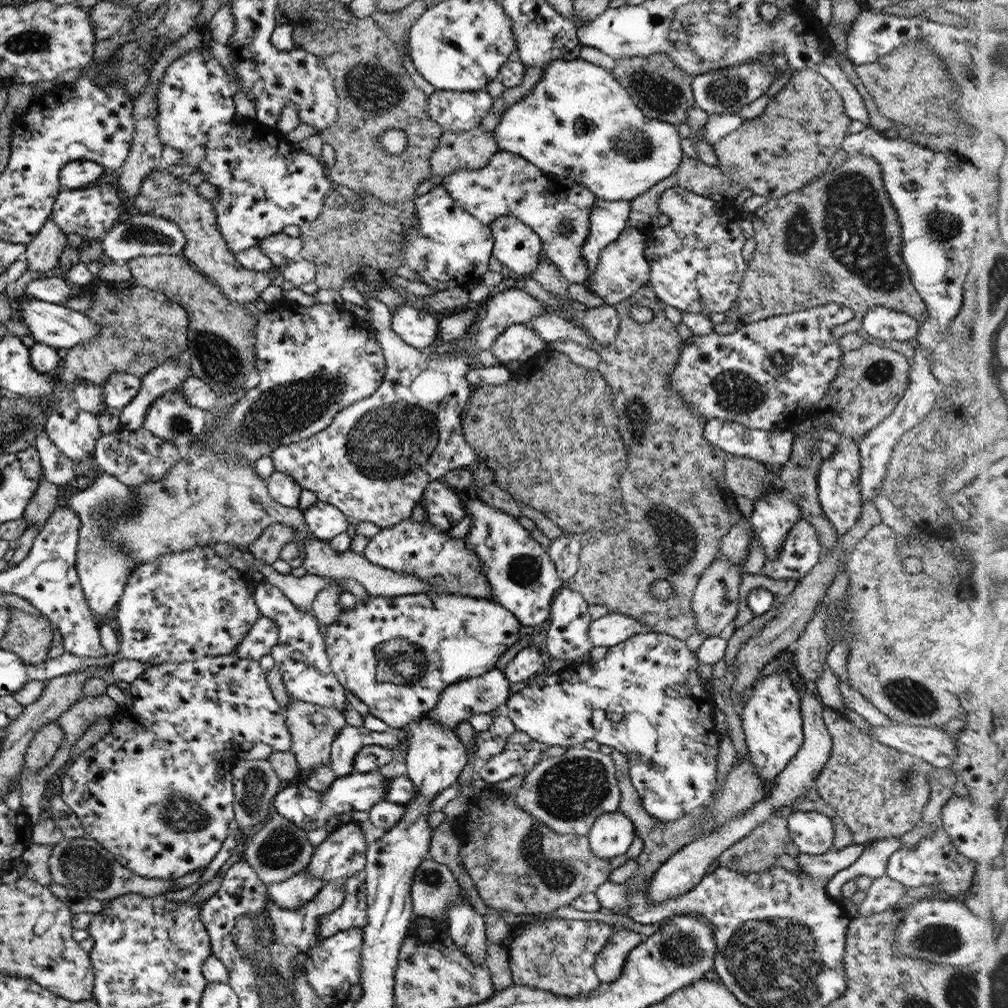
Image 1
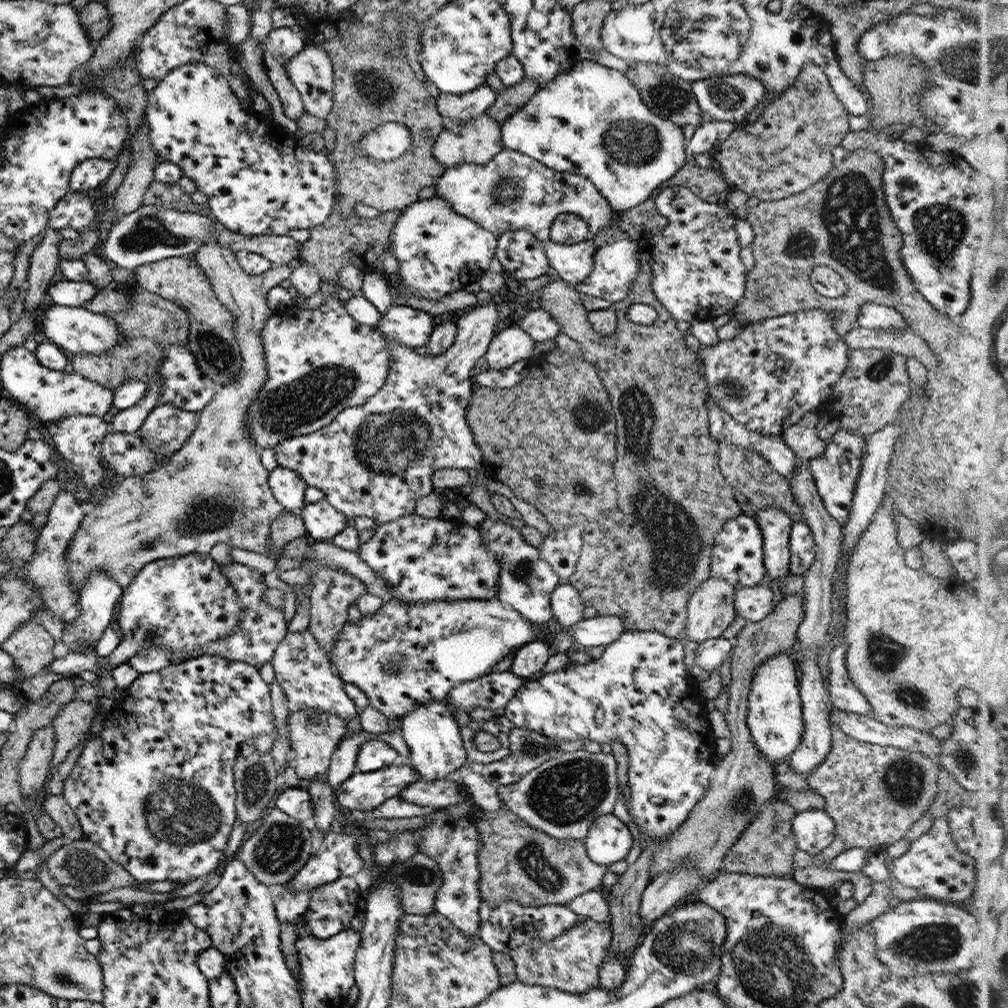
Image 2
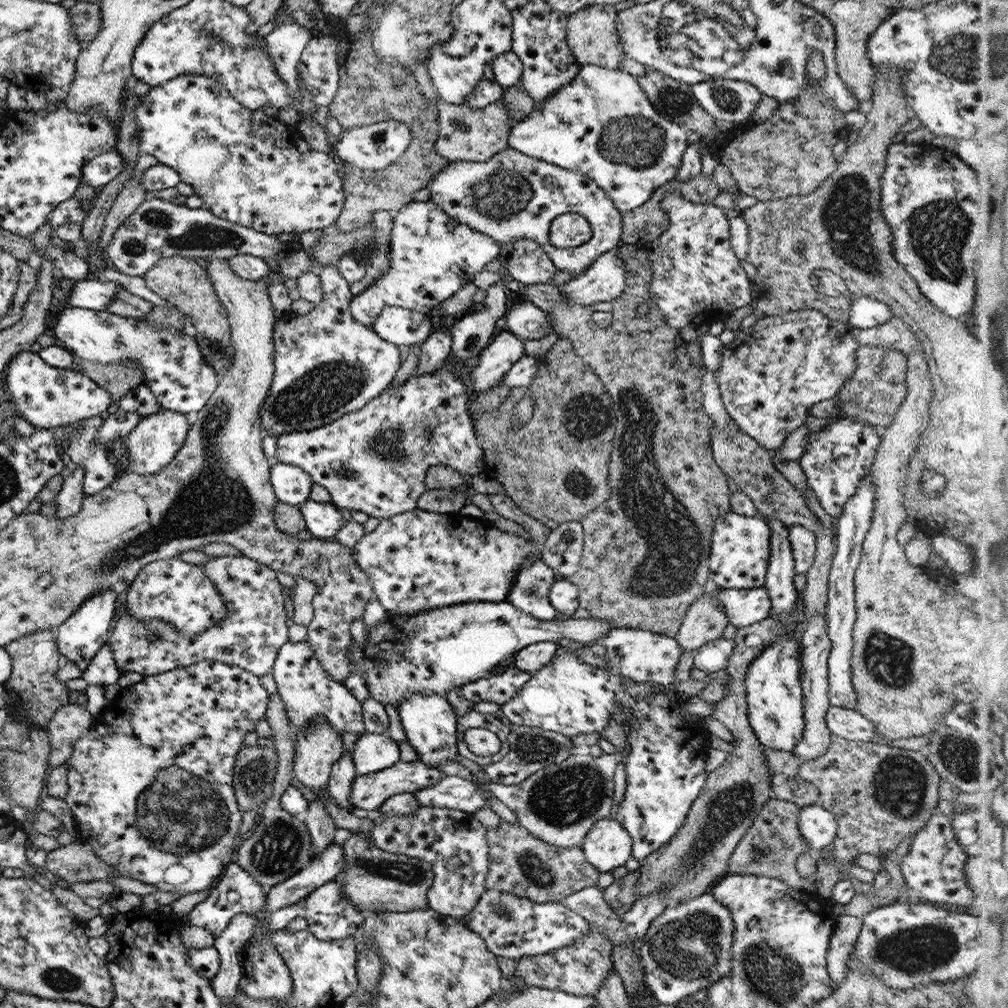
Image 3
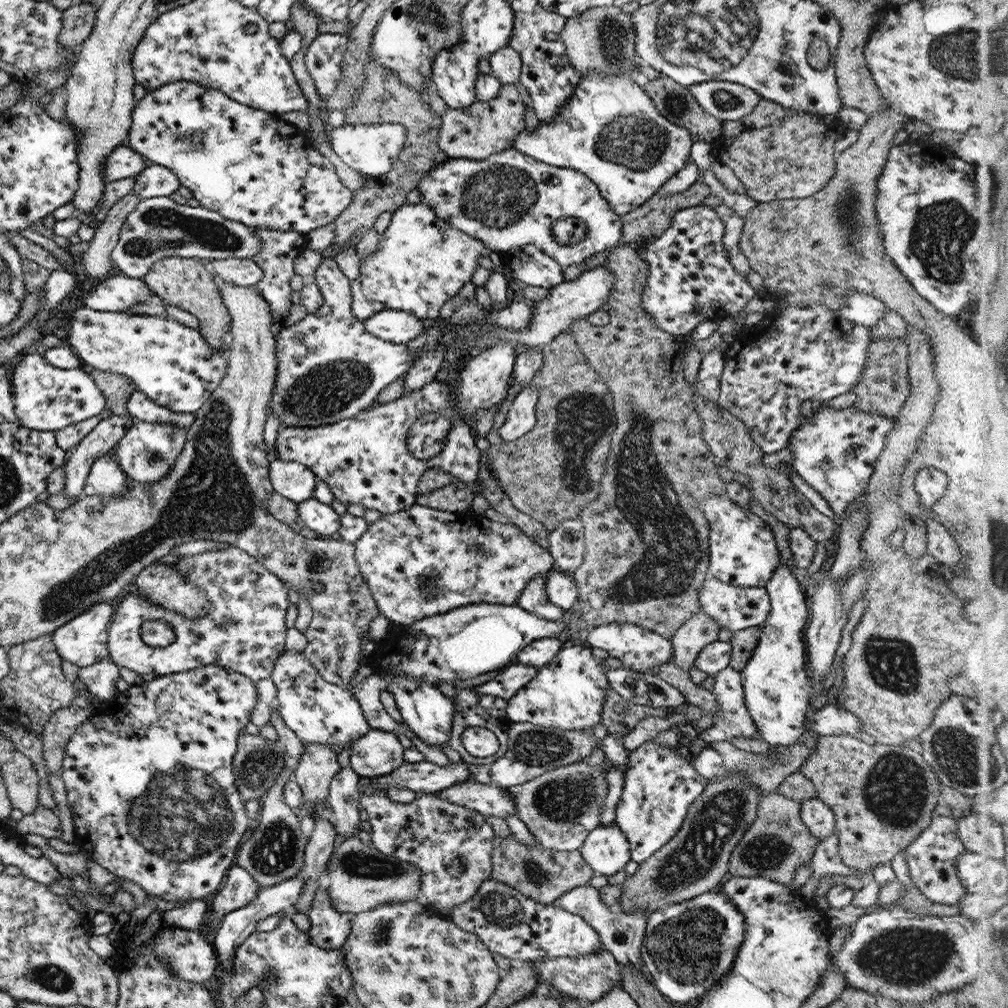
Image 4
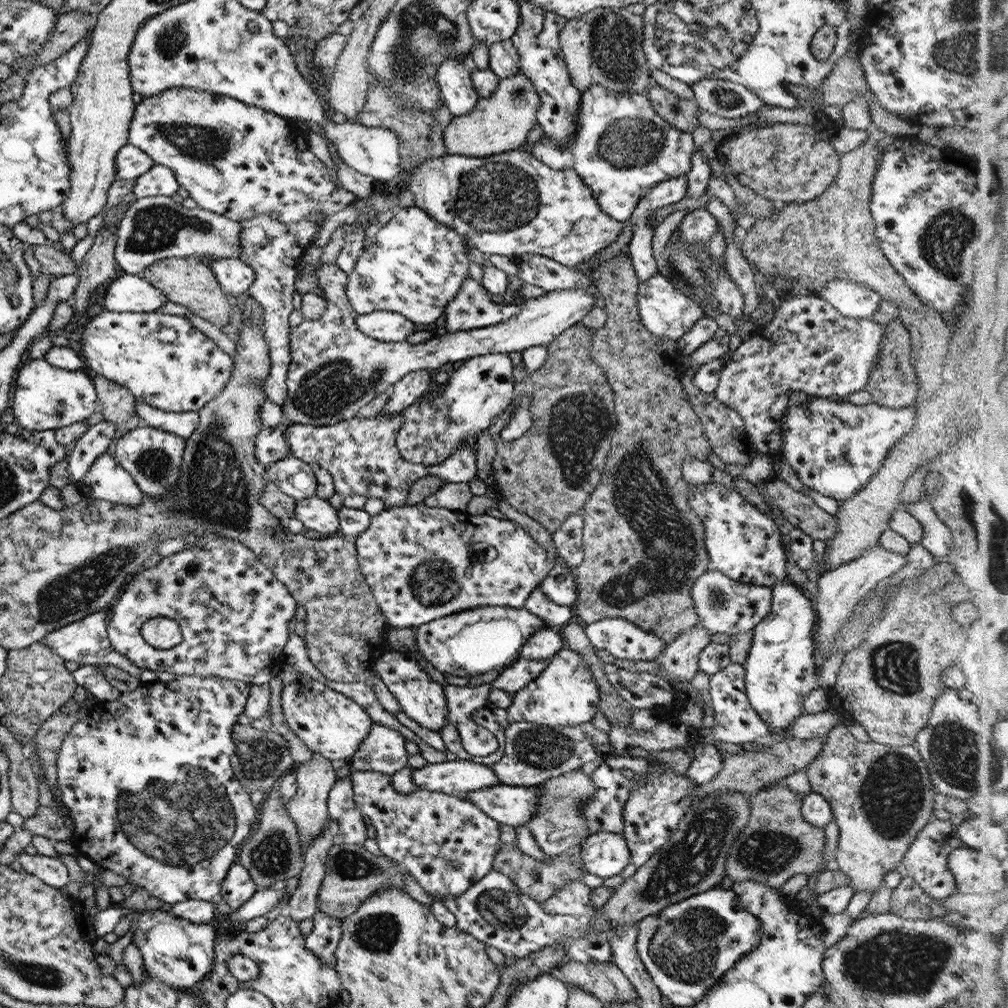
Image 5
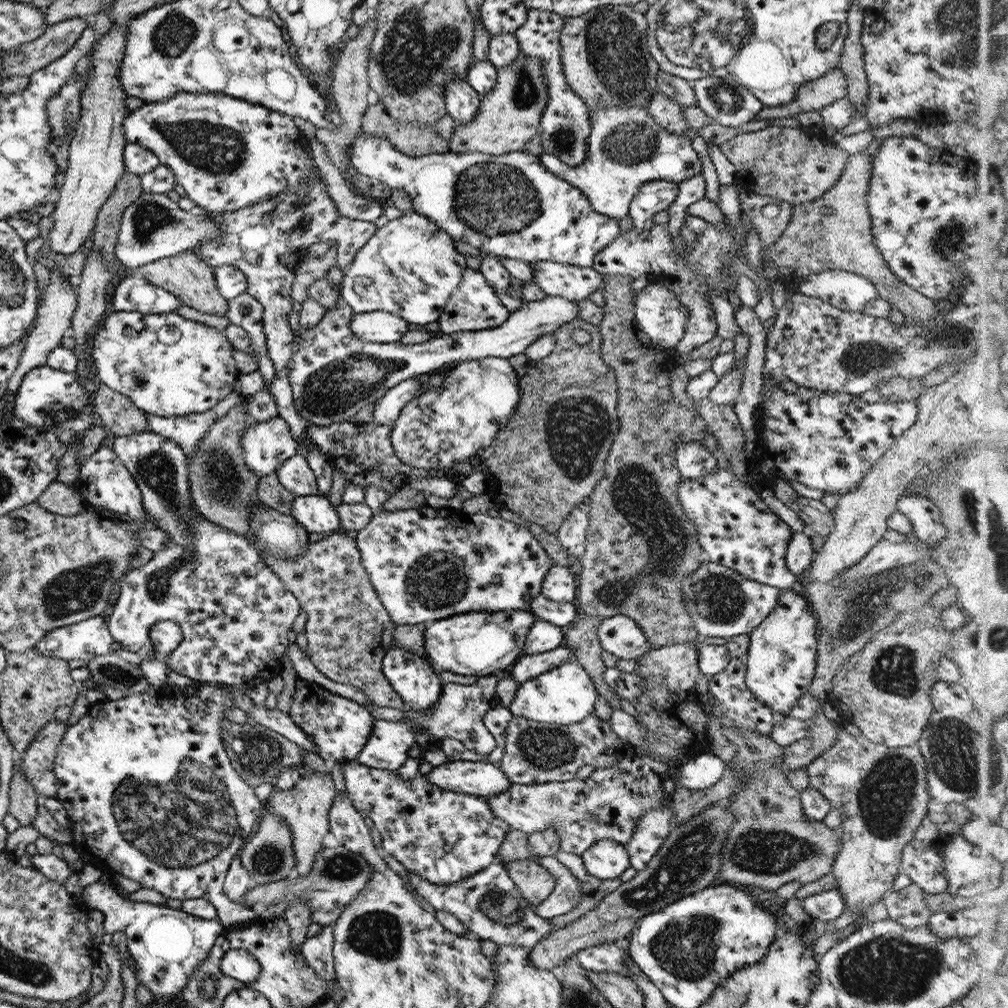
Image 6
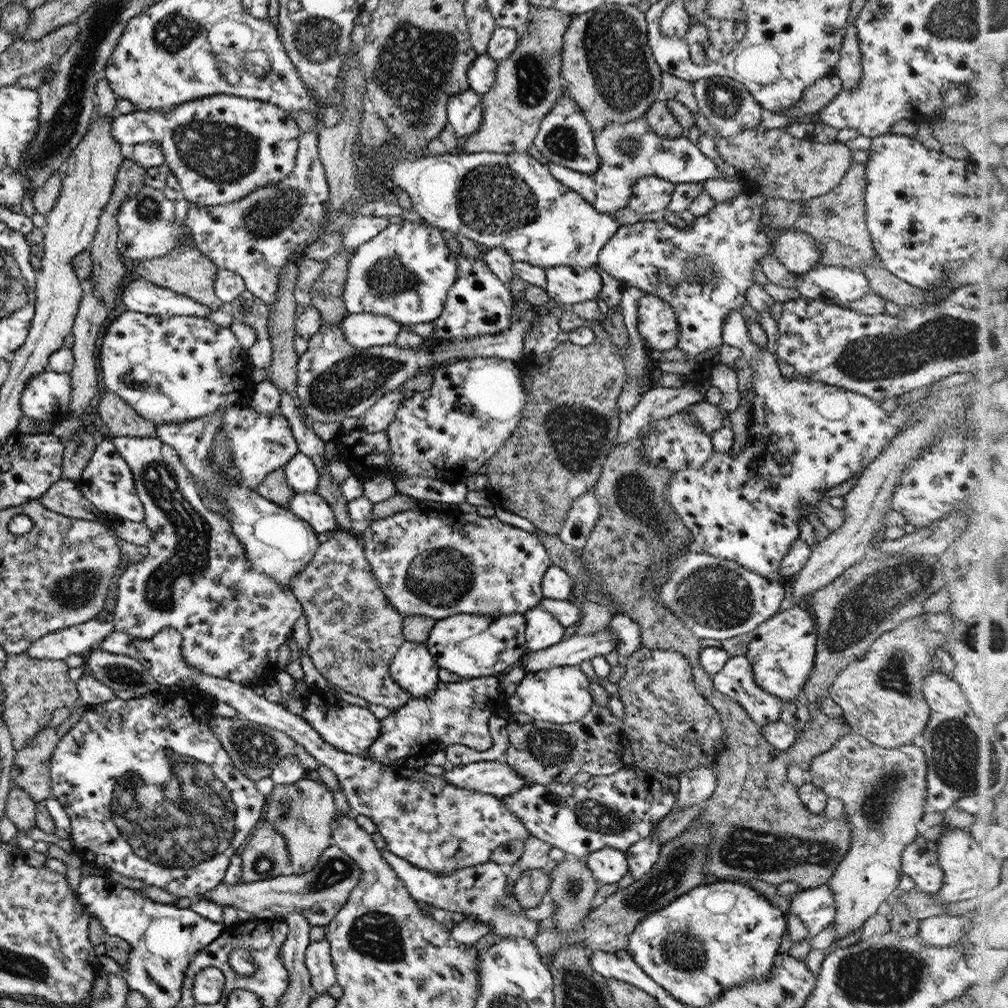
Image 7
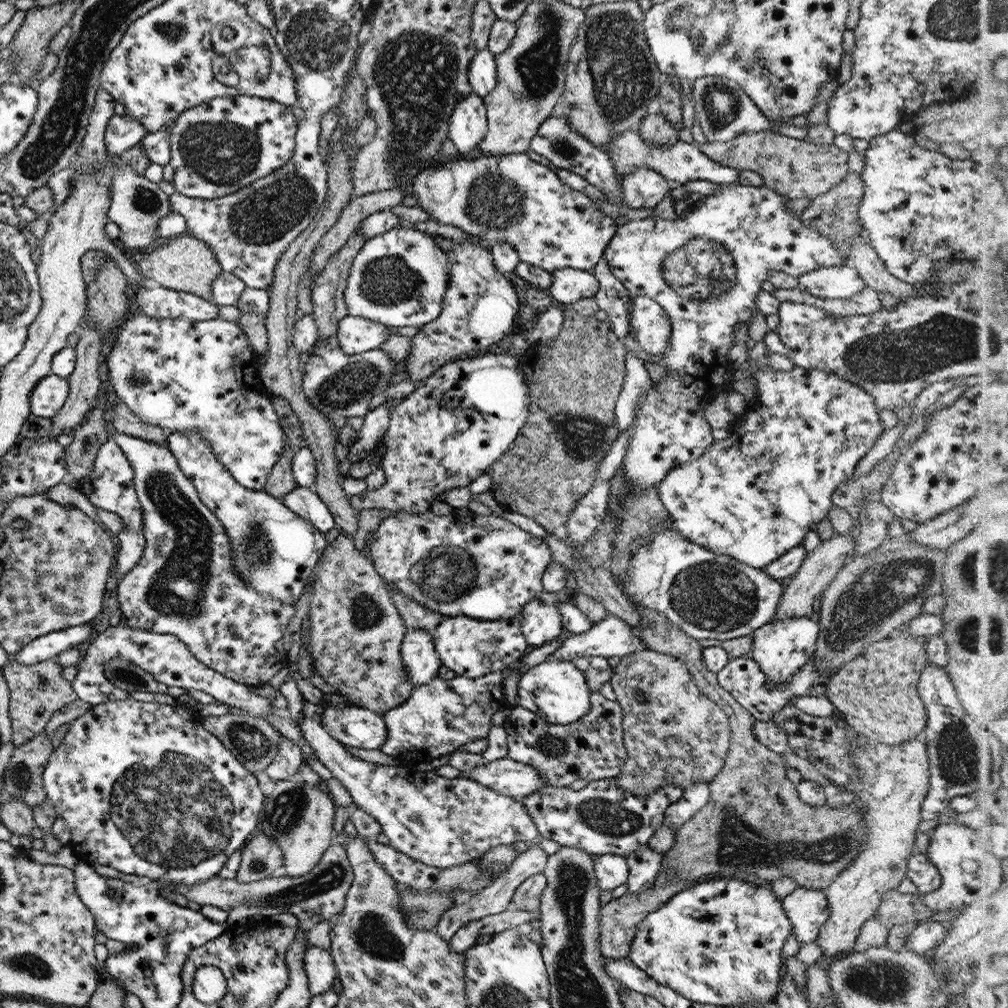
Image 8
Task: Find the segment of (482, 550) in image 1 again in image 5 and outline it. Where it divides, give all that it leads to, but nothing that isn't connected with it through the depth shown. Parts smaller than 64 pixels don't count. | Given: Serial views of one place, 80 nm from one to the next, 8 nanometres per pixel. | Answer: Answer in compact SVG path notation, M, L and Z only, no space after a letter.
M535 587L524 600L523 606L531 614L539 617L547 626L560 629L571 618L569 606L559 606L551 602Z

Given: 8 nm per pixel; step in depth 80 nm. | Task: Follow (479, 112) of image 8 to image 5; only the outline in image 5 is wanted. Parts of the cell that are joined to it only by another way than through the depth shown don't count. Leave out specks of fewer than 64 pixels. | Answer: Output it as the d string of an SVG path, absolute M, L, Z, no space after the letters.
M445 60L439 64L436 70L437 87L441 101L447 107L452 116L461 116L467 114L473 108L473 105L479 100L471 80L470 71L463 66L463 60Z

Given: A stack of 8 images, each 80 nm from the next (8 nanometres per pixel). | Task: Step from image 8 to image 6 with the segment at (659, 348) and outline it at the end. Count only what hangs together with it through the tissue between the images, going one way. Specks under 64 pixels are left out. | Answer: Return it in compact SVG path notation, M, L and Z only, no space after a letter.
M646 284L634 298L634 319L656 345L673 348L686 329L688 312L666 286Z

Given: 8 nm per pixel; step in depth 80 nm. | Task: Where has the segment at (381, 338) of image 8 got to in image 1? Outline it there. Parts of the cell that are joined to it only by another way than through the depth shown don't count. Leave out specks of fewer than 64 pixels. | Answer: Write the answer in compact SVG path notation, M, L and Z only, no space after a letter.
M407 305L391 311L390 325L404 343L418 350L428 349L438 335L438 321L431 312Z

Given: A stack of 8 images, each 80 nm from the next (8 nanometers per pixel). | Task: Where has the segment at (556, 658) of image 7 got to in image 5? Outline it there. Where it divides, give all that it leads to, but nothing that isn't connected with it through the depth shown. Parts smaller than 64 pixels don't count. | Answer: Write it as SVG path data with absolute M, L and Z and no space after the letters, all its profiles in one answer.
M518 657L514 663L499 671L497 677L490 682L491 688L499 688L513 694L523 688L531 680L535 680L539 673L548 665L548 660L535 661Z

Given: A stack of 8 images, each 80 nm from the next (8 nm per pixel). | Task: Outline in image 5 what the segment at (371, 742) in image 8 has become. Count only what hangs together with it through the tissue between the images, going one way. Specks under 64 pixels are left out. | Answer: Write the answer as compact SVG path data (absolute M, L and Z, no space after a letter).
M285 661L279 666L275 676L281 682L280 708L287 726L295 736L307 746L312 753L319 753L327 760L346 759L358 749L359 743L365 738L371 728L372 722L367 713L350 698L339 694L322 682L313 680L309 676L296 671Z

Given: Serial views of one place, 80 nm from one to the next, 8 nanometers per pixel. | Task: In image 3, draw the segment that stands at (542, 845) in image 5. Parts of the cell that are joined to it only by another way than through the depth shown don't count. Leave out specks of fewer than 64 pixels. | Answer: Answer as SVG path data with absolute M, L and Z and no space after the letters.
M625 743L625 746L621 750L616 750L611 754L601 754L596 758L588 754L576 754L571 753L567 755L567 758L560 760L559 762L552 762L542 766L535 772L532 772L525 780L513 784L503 785L497 783L491 783L487 780L484 770L478 767L478 763L471 762L463 756L454 756L454 761L457 761L465 766L479 784L488 788L492 795L502 802L511 812L516 814L516 820L518 824L523 826L527 832L530 832L535 838L540 838L543 842L558 847L570 847L579 846L585 833L591 828L591 825L599 819L612 816L613 804L613 772L615 772L615 765L618 762L626 763L629 754L629 744Z

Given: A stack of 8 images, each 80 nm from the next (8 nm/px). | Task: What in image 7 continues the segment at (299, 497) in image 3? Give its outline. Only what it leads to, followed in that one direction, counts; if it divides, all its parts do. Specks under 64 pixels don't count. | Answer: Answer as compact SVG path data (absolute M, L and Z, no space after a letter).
M297 451L282 469L285 482L294 493L314 493L320 476L306 454Z

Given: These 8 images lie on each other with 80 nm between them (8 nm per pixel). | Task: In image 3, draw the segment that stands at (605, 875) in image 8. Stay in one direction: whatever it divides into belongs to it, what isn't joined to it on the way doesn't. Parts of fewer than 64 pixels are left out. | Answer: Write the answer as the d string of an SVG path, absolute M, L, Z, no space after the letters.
M612 816L596 820L585 833L579 846L585 860L599 872L611 872L617 866L624 866L631 856L631 839L627 831Z

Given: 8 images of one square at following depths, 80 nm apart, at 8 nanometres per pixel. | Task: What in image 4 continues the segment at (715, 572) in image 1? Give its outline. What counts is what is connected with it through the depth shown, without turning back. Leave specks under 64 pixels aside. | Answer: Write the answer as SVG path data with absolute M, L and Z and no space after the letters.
M698 610L674 631L670 639L672 658L668 664L689 670L701 648L718 640L719 630L720 624L715 619Z

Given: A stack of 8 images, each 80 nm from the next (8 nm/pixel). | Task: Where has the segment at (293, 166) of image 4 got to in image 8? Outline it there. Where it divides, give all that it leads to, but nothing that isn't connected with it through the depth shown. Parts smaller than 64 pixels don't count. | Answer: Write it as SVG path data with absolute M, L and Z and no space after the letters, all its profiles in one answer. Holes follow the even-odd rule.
M246 95L227 96L210 99L207 102L196 104L192 107L187 107L182 110L171 122L165 123L168 128L168 141L169 141L169 165L173 169L173 182L171 185L174 187L174 192L187 196L189 198L199 198L201 200L211 200L212 198L219 198L232 192L237 192L240 188L251 184L258 178L263 178L274 170L287 165L287 161L293 155L294 136L298 127L298 121L293 117L290 107L287 107L278 102L266 100L263 98L247 97ZM114 114L104 130L104 148L107 153L119 156L140 142L147 133L142 122L136 121L132 116Z

